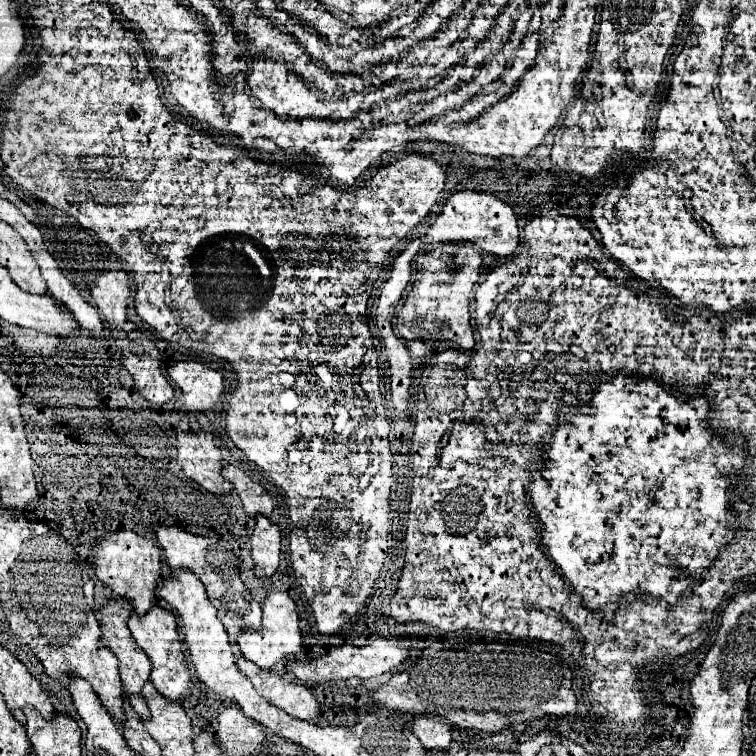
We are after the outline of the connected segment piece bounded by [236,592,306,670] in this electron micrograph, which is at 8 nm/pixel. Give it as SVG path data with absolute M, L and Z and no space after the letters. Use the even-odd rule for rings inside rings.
M270 592L262 602L262 626L256 632L242 632L236 640L242 656L260 668L272 668L284 658L294 656L296 660L306 660L306 654L300 644L300 628L298 628L298 610L294 600L286 592Z

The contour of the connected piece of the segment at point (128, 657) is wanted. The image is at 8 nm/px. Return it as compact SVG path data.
M124 598L120 600L110 600L108 606L104 606L100 610L100 628L102 628L102 642L108 644L108 648L116 654L118 658L118 672L120 672L120 678L122 678L122 686L124 686L124 692L128 696L128 702L132 704L132 708L138 712L138 716L142 720L148 720L150 718L150 710L146 706L146 700L142 698L142 686L146 684L146 680L150 678L150 670L152 670L152 664L150 664L150 658L146 656L146 652L134 642L128 626L126 626L126 620L130 618L132 614L132 604L128 604Z

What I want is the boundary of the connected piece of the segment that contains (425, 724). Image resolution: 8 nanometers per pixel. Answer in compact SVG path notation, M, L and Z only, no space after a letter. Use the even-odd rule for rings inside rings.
M418 718L412 726L412 732L416 734L416 738L422 742L426 750L448 748L452 742L450 728L438 718Z

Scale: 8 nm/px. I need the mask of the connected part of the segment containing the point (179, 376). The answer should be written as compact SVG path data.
M176 362L168 368L168 376L182 390L188 412L210 410L224 390L222 376L200 362Z

